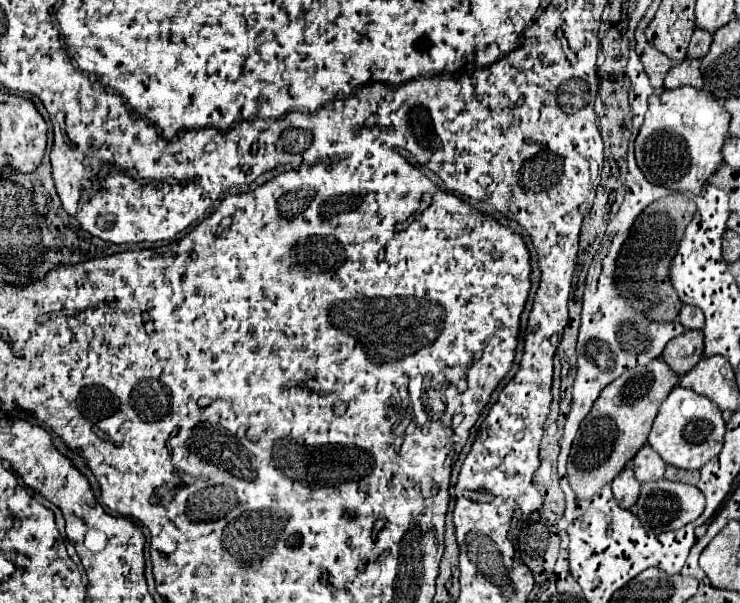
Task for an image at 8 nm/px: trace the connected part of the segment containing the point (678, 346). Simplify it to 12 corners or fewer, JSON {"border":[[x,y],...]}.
{"border":[[686,330],[666,344],[662,360],[680,376],[704,352],[702,330]]}

